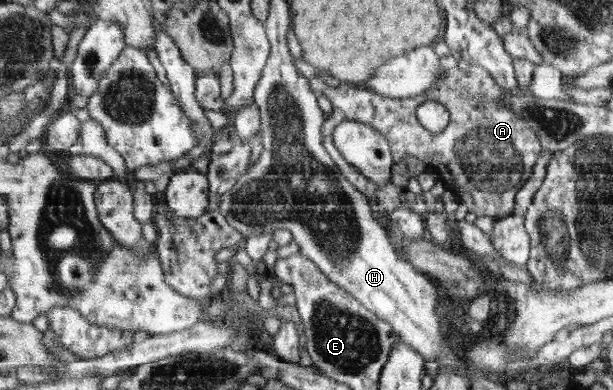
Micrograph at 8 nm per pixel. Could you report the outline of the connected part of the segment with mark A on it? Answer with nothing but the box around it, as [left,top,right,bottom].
[311,66,543,219]

